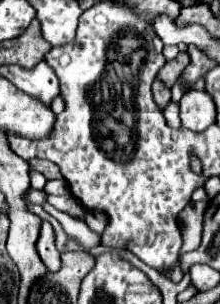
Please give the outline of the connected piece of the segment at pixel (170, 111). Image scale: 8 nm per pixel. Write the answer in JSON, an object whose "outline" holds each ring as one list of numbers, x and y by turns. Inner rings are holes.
{"outline":[[169,103,165,109,163,109,163,113,165,113,165,119,167,119,167,125,169,127,181,127,181,120,179,117,179,103]]}

